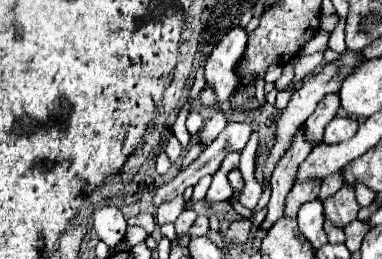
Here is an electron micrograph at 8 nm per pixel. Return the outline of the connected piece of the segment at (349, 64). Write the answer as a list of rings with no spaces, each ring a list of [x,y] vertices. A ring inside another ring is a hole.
[[[346,50],[344,54],[340,54],[340,58],[338,60],[334,60],[334,62],[330,62],[330,64],[326,64],[318,74],[312,74],[302,86],[300,86],[300,90],[296,88],[294,90],[294,94],[292,94],[292,98],[290,98],[290,102],[288,102],[288,106],[284,108],[284,112],[282,112],[282,116],[280,116],[280,120],[278,120],[278,134],[276,134],[276,144],[274,144],[274,148],[272,148],[272,152],[270,152],[270,158],[268,158],[268,162],[266,162],[266,166],[264,166],[264,178],[266,178],[266,184],[268,184],[268,178],[270,178],[270,172],[274,170],[274,164],[280,160],[280,156],[282,156],[282,152],[284,152],[284,148],[290,144],[290,140],[292,140],[292,136],[294,136],[294,132],[298,130],[298,126],[302,126],[304,122],[306,122],[306,118],[314,112],[314,108],[316,108],[316,104],[326,96],[326,94],[330,94],[330,92],[340,92],[340,88],[342,88],[342,82],[352,74],[352,72],[356,72],[362,64],[366,62],[366,58],[362,56],[362,52],[352,52],[352,50]]]

